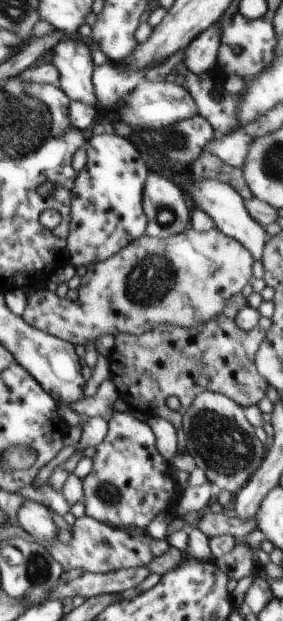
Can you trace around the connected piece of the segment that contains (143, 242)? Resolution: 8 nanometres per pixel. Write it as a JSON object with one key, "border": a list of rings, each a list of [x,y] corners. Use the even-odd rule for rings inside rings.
{"border":[[[191,226],[180,234],[169,236],[165,239],[159,239],[156,237],[151,237],[146,234],[142,235],[140,238],[133,240],[118,252],[114,254],[112,258],[104,260],[104,262],[96,262],[92,266],[88,266],[86,274],[81,278],[81,283],[78,290],[78,300],[72,302],[68,300],[68,297],[60,298],[56,295],[55,292],[49,291],[47,288],[37,290],[34,289],[29,292],[29,297],[27,299],[28,304],[24,309],[24,314],[21,316],[32,328],[36,330],[41,330],[46,334],[61,338],[70,344],[80,344],[80,346],[85,346],[87,342],[94,342],[96,338],[104,336],[106,334],[130,334],[134,336],[142,336],[143,334],[150,333],[152,330],[155,330],[162,325],[176,325],[184,326],[185,329],[198,328],[206,322],[210,322],[212,318],[216,318],[219,314],[222,314],[226,302],[232,298],[235,294],[240,294],[246,286],[254,280],[252,274],[252,264],[254,264],[255,258],[252,256],[252,253],[241,243],[238,242],[235,238],[229,237],[227,234],[221,232],[220,229],[215,226],[206,232],[196,232]]]}

